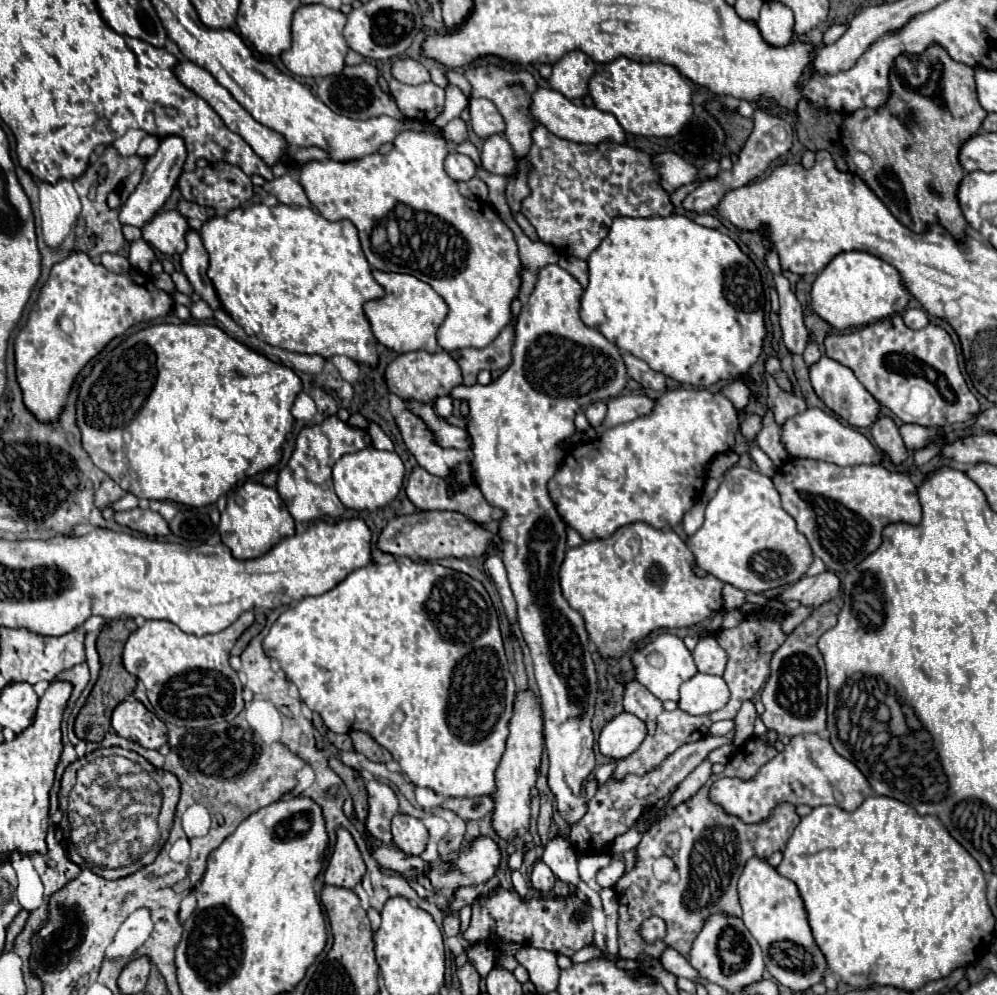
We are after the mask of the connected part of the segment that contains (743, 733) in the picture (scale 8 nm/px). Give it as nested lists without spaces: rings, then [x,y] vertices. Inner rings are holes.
[[[744,701],[744,705],[740,707],[738,715],[734,717],[734,737],[732,737],[732,745],[740,747],[744,741],[748,741],[754,735],[754,719],[756,719],[756,709],[752,701]]]

